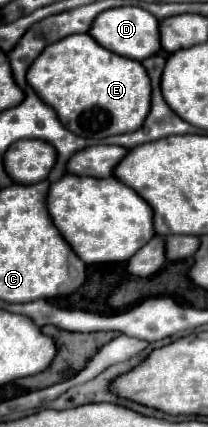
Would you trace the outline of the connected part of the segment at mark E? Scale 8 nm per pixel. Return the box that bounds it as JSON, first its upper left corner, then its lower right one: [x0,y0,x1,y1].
[26,35,150,139]

